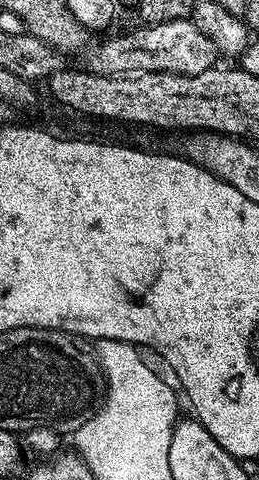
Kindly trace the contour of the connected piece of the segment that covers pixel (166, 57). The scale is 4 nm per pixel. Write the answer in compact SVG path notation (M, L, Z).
M193 18L152 23L149 26L138 25L135 31L130 31L127 35L106 39L103 43L92 47L85 52L87 55L84 67L94 75L117 75L139 71L195 75L212 69L220 59L216 45L212 45L212 41L208 41L208 37L204 37L204 33L200 33Z

